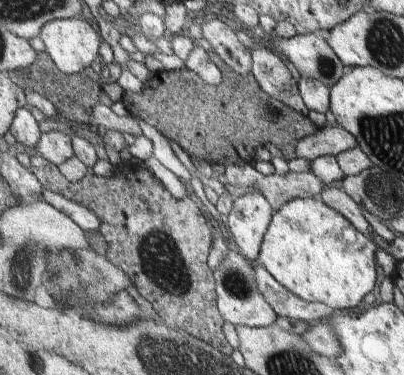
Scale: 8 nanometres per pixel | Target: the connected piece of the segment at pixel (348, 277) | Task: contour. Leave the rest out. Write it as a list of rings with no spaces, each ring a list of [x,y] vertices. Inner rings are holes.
[[[321,196],[297,198],[275,211],[269,231],[265,234],[257,264],[263,265],[279,283],[309,302],[325,303],[337,312],[353,309],[377,287],[376,251],[379,247],[361,233],[347,217],[329,207]]]

